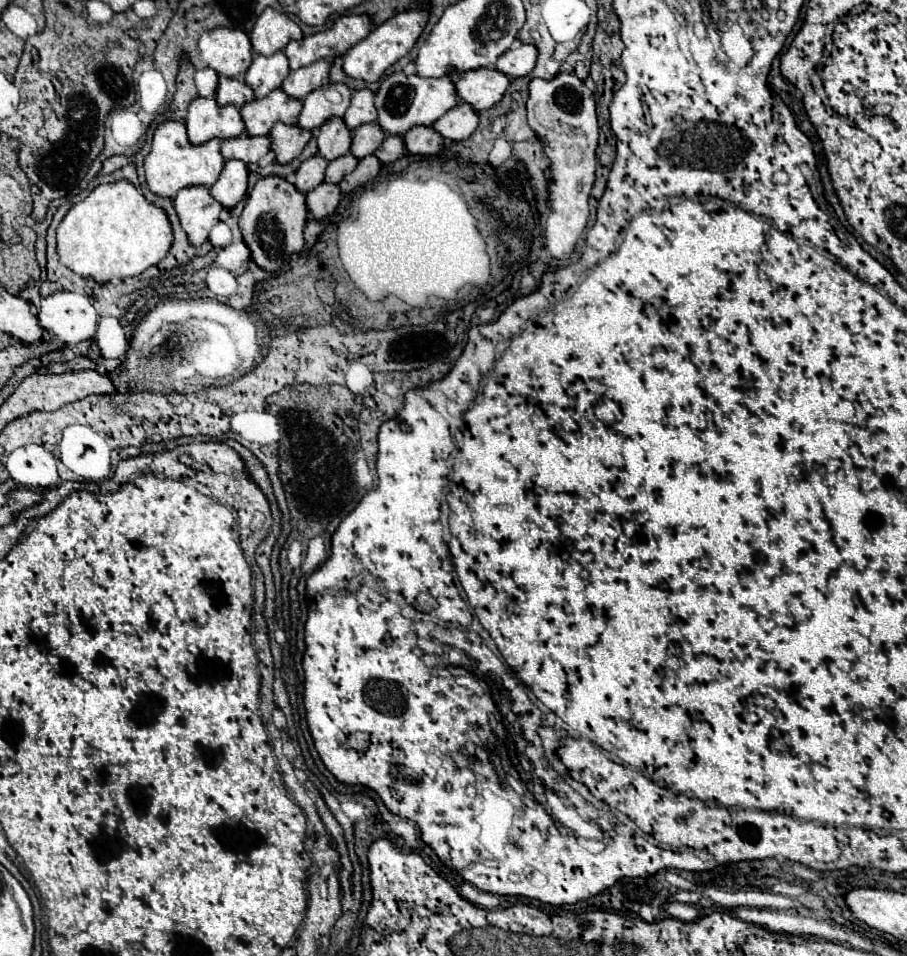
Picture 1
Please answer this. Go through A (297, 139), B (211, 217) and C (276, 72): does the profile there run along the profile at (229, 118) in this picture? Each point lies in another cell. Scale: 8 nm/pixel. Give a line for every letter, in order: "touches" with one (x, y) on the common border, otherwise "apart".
A: apart
B: apart
C: apart

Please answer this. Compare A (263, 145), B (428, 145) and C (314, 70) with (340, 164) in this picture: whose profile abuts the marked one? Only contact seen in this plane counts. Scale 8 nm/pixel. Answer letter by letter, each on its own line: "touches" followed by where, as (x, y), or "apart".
A: apart
B: apart
C: apart

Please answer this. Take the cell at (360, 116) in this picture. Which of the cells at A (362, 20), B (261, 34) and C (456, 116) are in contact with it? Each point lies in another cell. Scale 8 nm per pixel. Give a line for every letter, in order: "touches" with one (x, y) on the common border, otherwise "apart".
A: apart
B: apart
C: apart

